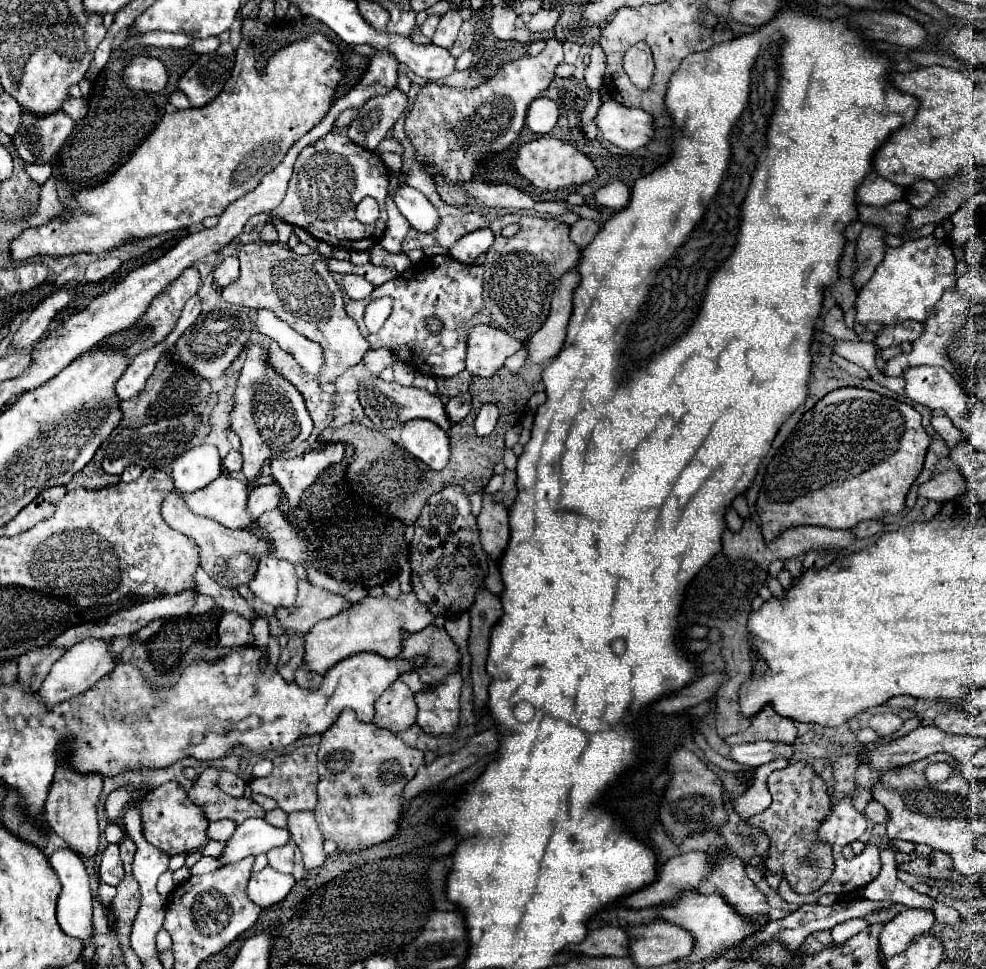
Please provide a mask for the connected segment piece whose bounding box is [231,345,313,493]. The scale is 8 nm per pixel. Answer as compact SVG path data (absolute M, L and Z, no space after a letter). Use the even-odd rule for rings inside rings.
M247 345L247 361L243 365L239 385L235 391L235 409L231 413L233 431L241 439L243 455L243 473L247 477L249 493L255 487L265 461L279 457L291 449L297 449L313 431L313 421L305 409L301 393L279 377L267 363L267 351L259 345Z

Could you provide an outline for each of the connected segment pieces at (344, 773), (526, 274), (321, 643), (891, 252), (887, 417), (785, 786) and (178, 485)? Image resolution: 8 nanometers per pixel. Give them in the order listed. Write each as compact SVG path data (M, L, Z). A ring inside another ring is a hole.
M345 709L339 715L339 719L321 735L317 757L319 757L319 787L317 787L317 807L313 813L317 817L323 837L339 843L341 851L357 851L391 839L399 831L403 819L401 795L405 783L415 777L421 765L425 765L423 751L409 747L391 731L379 729L373 723L359 721L351 709Z
M503 215L491 221L491 231L495 233L495 241L487 251L487 259L483 265L461 265L449 255L437 255L437 257L423 257L419 263L413 263L407 271L397 275L395 279L387 281L385 285L377 287L367 299L353 301L349 299L345 309L347 313L357 321L359 331L363 337L371 343L373 349L387 347L395 357L399 357L405 365L409 365L413 371L423 373L423 375L433 375L433 377L453 377L465 369L466 342L468 331L471 327L479 323L495 325L515 339L529 339L539 327L545 323L549 315L549 305L551 305L551 295L555 291L557 281L579 263L581 251L571 243L569 239L569 227L559 221L559 219L537 219L537 217L525 217L525 215ZM517 223L521 229L517 235L511 239L501 237L501 229L505 225ZM379 297L391 297L393 299L393 311L385 325L381 327L379 333L367 333L367 327L363 323L363 313L365 307L379 299ZM427 317L439 317L443 321L443 329L439 335L429 335L425 329L425 319Z
M415 593L399 595L399 597L363 597L357 603L351 603L347 611L341 611L339 615L333 615L331 619L315 623L311 631L305 635L305 657L307 665L313 673L325 675L337 661L351 657L361 651L371 651L383 657L399 657L403 649L403 635L415 633L431 625L435 615L415 599Z
M933 235L909 239L895 249L893 247L885 249L883 261L875 269L869 283L857 295L857 321L863 325L869 321L875 321L881 325L897 325L897 323L909 321L909 319L923 323L925 317L931 313L931 309L941 299L941 295L945 293L945 289L951 289L951 287L955 287L955 257L953 257L949 241L935 239Z
M847 387L847 389L837 389L837 391L827 393L815 407L811 407L799 419L797 427L791 431L791 435L787 437L787 441L781 445L781 449L777 451L777 455L771 459L771 463L765 469L763 487L761 487L757 503L755 503L755 507L759 511L759 517L761 517L763 537L771 541L771 539L775 539L779 535L779 531L785 531L785 529L795 527L795 525L823 525L823 527L829 527L829 529L851 529L859 521L881 519L883 515L893 515L893 513L903 511L903 507L905 507L905 495L907 495L909 487L913 485L913 481L919 477L919 473L923 469L923 461L925 461L925 453L929 449L929 443L931 443L931 435L921 427L921 415L911 405L907 405L907 403L883 397L883 395L879 395L875 391L857 389L857 387Z
M791 761L785 769L773 771L767 779L767 789L773 797L769 809L747 819L747 825L763 829L771 837L771 849L761 863L763 875L779 875L787 879L795 893L813 893L833 871L833 851L829 843L819 843L817 829L821 827L825 815L831 811L831 797L827 793L827 783L815 773L807 761Z
M199 445L183 451L173 461L173 485L181 493L193 493L207 487L221 475L221 457L213 445Z

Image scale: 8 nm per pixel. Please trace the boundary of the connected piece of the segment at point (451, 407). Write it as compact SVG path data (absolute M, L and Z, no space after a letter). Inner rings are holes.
M463 393L463 395L459 395L459 397L453 397L453 399L445 405L445 411L447 411L451 423L457 423L459 419L463 419L463 415L467 415L469 409L471 409L471 395L469 395L469 393Z

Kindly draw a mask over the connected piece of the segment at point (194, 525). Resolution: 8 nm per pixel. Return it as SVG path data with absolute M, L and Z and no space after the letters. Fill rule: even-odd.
M173 489L171 493L167 493L163 505L161 505L161 515L165 519L165 523L177 531L181 531L183 535L195 539L197 547L199 547L199 561L203 565L203 569L223 587L229 587L229 589L235 589L239 587L241 583L249 583L251 581L251 571L243 571L243 575L227 575L227 559L235 553L245 553L245 555L251 555L253 559L259 559L265 551L267 551L267 543L261 541L259 537L255 537L251 531L235 531L235 529L227 529L223 527L221 523L213 521L213 519L207 519L207 517L201 517L201 515L195 515L193 511L187 509L187 505L183 503L183 497Z

